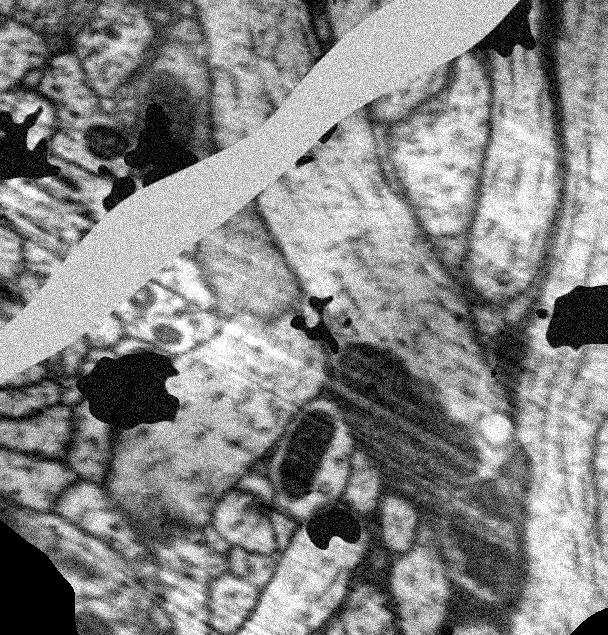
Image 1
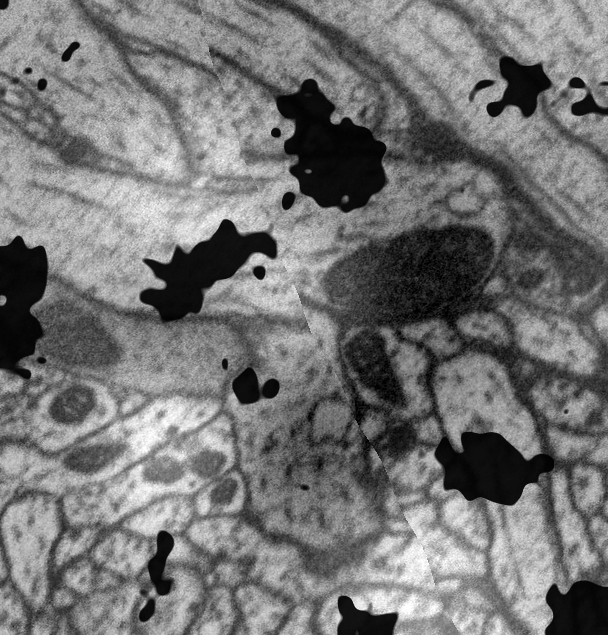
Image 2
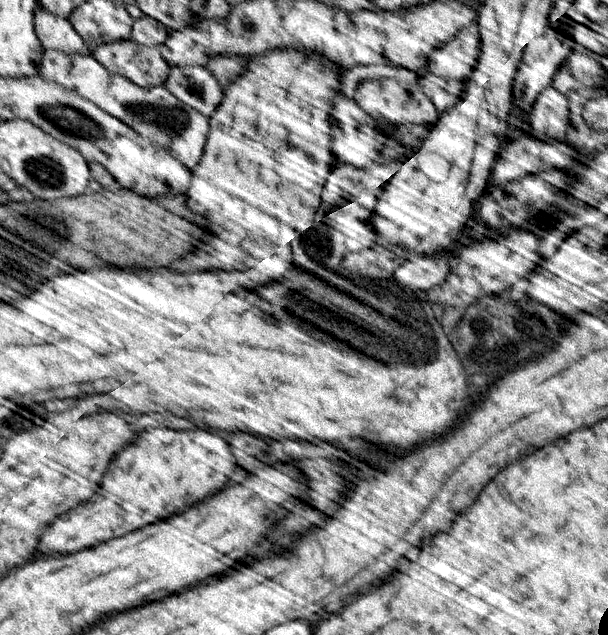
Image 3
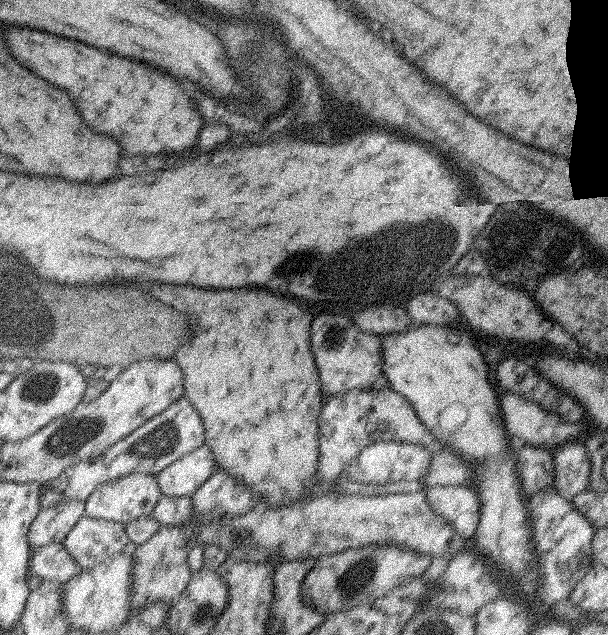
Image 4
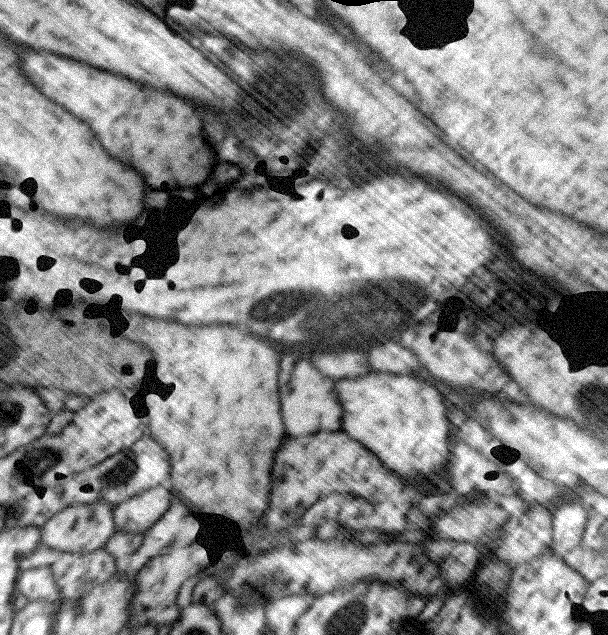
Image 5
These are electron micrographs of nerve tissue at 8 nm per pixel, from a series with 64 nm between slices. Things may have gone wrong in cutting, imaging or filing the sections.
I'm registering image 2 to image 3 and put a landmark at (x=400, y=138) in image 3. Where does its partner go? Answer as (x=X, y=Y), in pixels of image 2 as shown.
(x=419, y=432)

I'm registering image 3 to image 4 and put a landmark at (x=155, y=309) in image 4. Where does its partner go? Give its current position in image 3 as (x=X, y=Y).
(x=160, y=253)

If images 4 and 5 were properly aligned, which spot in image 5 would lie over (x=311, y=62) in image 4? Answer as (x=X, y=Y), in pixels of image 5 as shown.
(x=337, y=110)

